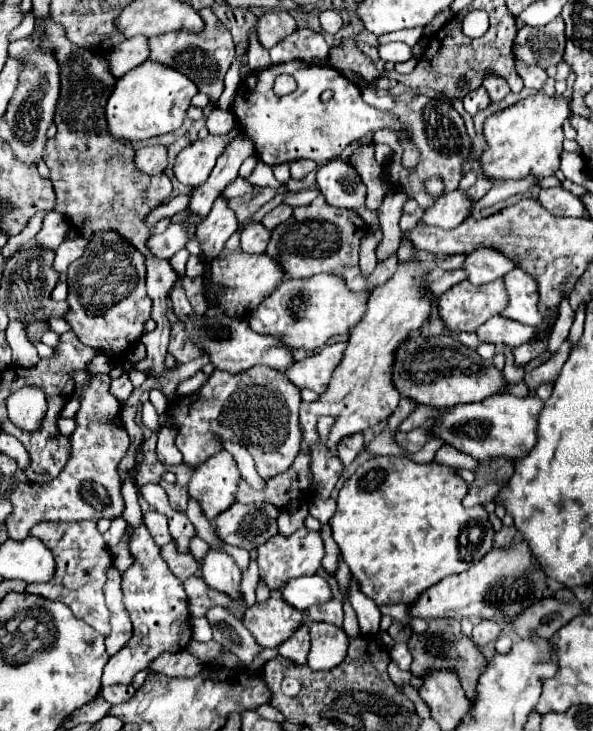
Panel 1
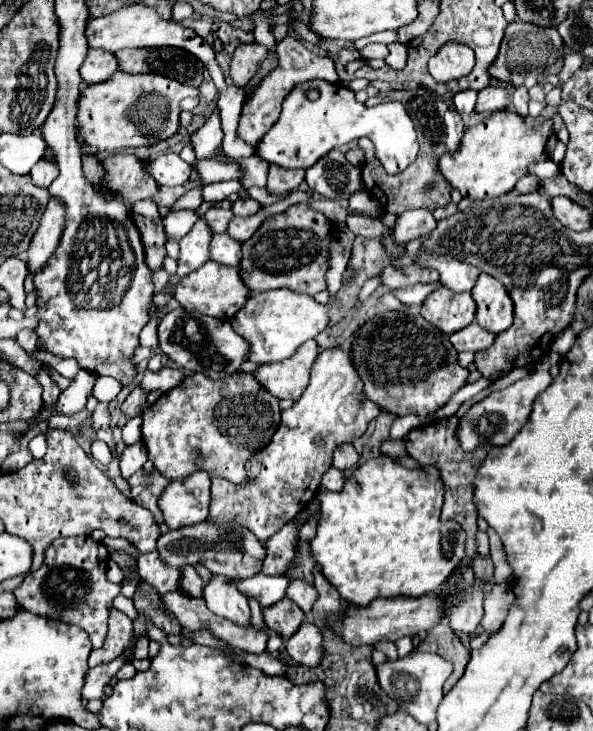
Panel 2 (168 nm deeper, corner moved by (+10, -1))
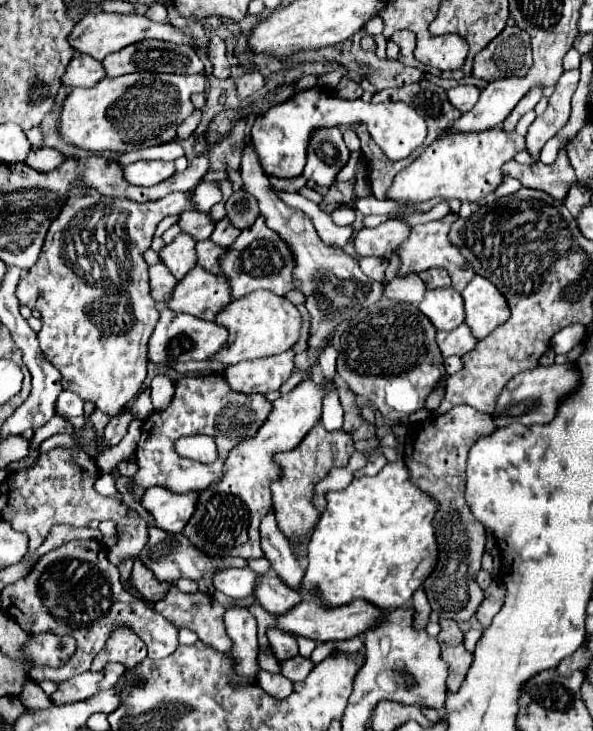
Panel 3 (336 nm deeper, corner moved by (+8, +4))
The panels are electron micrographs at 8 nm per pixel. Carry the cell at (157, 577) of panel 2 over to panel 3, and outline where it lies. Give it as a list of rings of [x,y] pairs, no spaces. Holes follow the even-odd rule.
[[[138,561],[134,563],[134,571],[132,571],[128,583],[136,589],[136,593],[144,601],[150,601],[150,603],[160,601],[170,589],[168,583],[160,583],[158,579],[154,579],[154,575],[150,575],[150,571],[146,571],[146,567],[142,567],[142,563],[138,563]]]

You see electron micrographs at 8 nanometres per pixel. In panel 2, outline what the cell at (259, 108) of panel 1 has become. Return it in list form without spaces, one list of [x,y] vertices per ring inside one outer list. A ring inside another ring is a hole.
[[[308,80],[294,86],[282,102],[282,114],[278,122],[264,134],[256,146],[256,154],[268,164],[282,168],[310,168],[330,150],[336,150],[352,140],[368,136],[376,146],[376,156],[388,174],[404,172],[418,154],[416,130],[400,102],[386,102],[378,106],[364,106],[356,102],[354,92],[342,84],[330,84],[326,80]],[[318,88],[320,98],[310,102],[306,90]]]

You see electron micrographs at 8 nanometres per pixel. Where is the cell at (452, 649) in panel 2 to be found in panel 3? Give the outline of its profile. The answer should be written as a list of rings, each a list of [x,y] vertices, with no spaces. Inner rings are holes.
[[[440,619],[442,631],[438,635],[438,643],[442,647],[440,657],[448,663],[448,681],[446,687],[450,693],[456,693],[472,665],[472,653],[468,653],[464,649],[464,633],[460,631],[460,627],[450,621],[450,619]]]

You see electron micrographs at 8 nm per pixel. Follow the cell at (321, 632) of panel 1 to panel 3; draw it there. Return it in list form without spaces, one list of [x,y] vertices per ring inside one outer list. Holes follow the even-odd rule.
[[[268,631],[268,641],[272,645],[272,653],[278,661],[286,661],[292,659],[294,655],[298,655],[298,643],[294,635],[282,635],[282,631]]]

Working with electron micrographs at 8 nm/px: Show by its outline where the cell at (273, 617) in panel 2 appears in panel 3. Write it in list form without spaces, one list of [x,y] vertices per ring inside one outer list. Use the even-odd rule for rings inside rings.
[[[268,571],[258,579],[254,597],[272,615],[274,611],[286,611],[286,607],[294,607],[294,603],[300,603],[302,599],[302,595],[288,587],[278,575],[274,575],[274,571]]]

